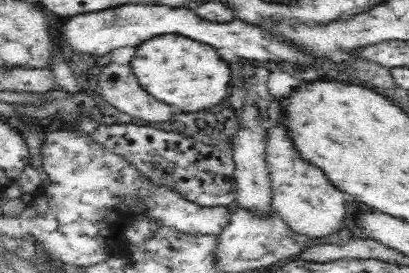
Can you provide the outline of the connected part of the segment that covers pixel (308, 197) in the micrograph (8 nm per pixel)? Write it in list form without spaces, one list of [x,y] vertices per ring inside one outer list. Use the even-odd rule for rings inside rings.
[[[280,127],[268,135],[266,162],[271,180],[271,203],[276,215],[286,227],[298,236],[308,237],[310,241],[336,235],[344,229],[346,223],[346,205],[342,193],[328,185],[320,169],[300,161],[296,151],[292,151],[290,141],[286,139]]]

